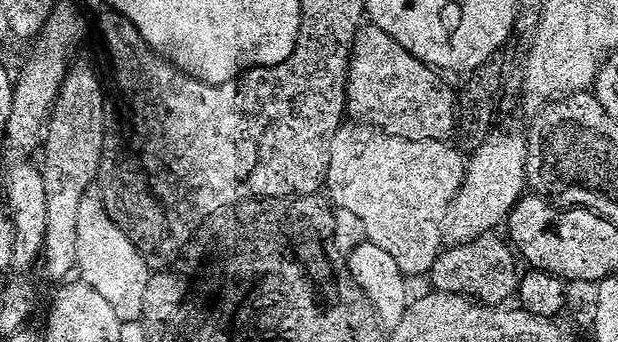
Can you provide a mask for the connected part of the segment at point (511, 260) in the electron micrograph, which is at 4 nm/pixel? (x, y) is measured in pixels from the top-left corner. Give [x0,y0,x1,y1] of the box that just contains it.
[430,237,521,309]

